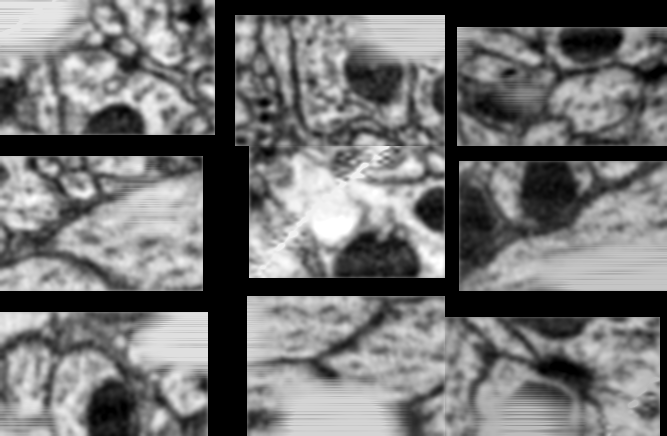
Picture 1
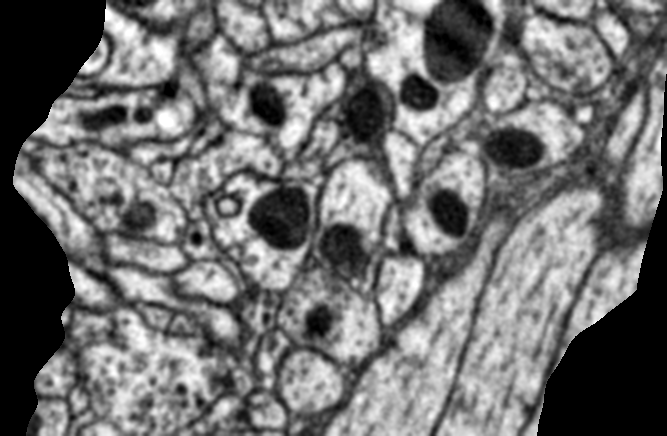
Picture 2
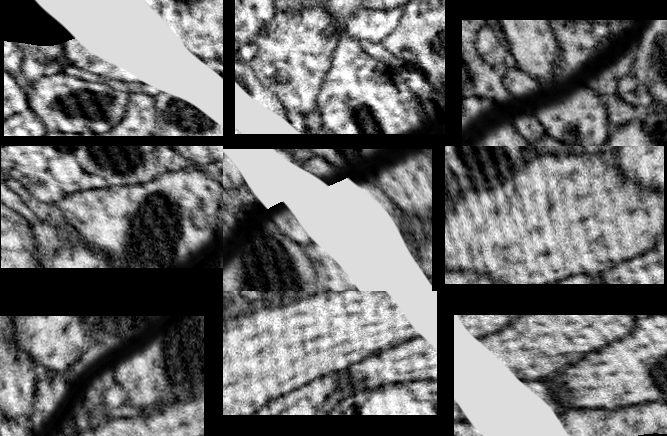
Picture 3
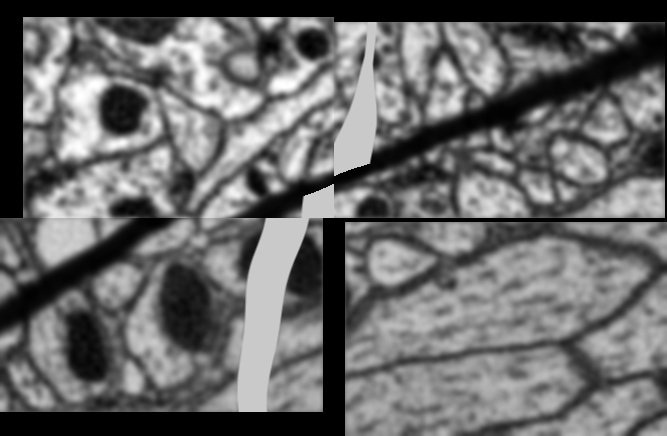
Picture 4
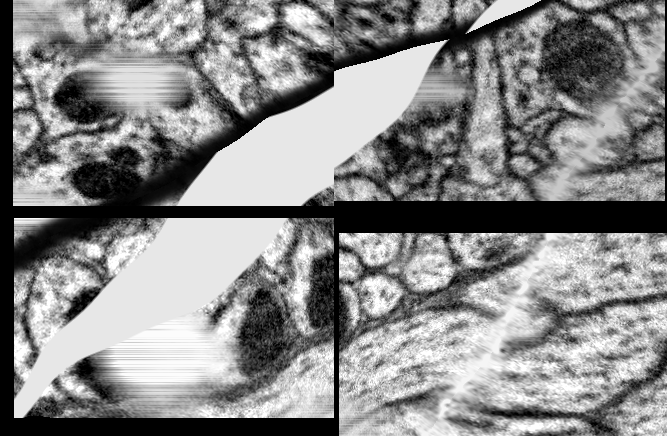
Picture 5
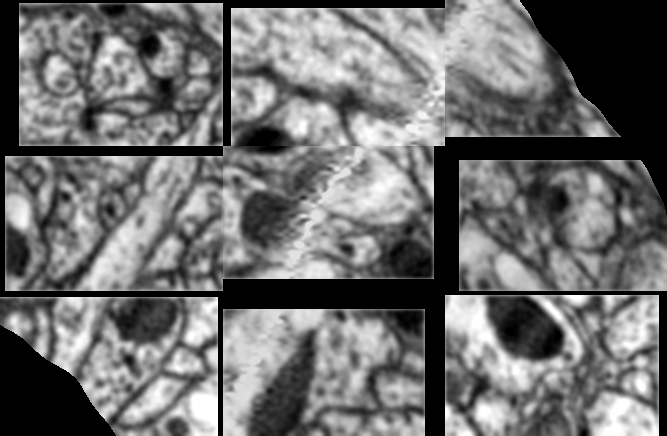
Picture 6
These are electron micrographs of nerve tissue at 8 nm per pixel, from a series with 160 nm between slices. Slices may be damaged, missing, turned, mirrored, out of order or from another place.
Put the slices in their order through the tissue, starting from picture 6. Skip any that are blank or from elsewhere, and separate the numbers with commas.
6, 2, 4, 1, 5, 3

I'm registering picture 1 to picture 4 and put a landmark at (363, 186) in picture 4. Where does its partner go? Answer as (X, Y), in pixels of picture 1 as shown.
(612, 76)

